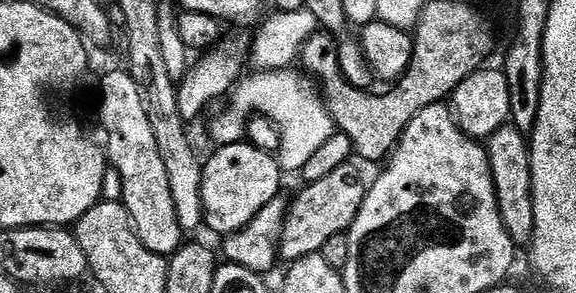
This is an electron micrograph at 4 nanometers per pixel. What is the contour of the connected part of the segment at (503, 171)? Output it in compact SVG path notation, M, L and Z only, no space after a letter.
M507 124L496 128L496 132L492 132L492 136L485 139L484 145L492 168L492 180L502 223L515 247L522 248L525 242L526 245L533 243L536 228L536 191L534 173L530 167L530 144L527 135L521 134L513 124Z

